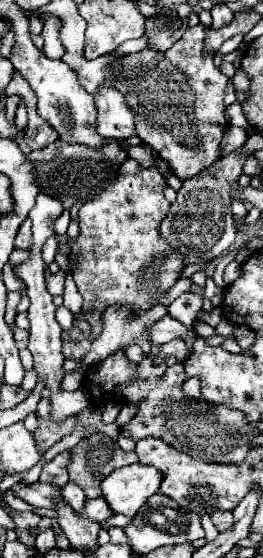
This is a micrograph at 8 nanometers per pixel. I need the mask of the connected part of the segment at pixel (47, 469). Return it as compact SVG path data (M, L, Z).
M70 451L59 453L49 463L42 468L39 481L63 487L69 481L67 464L69 462Z

